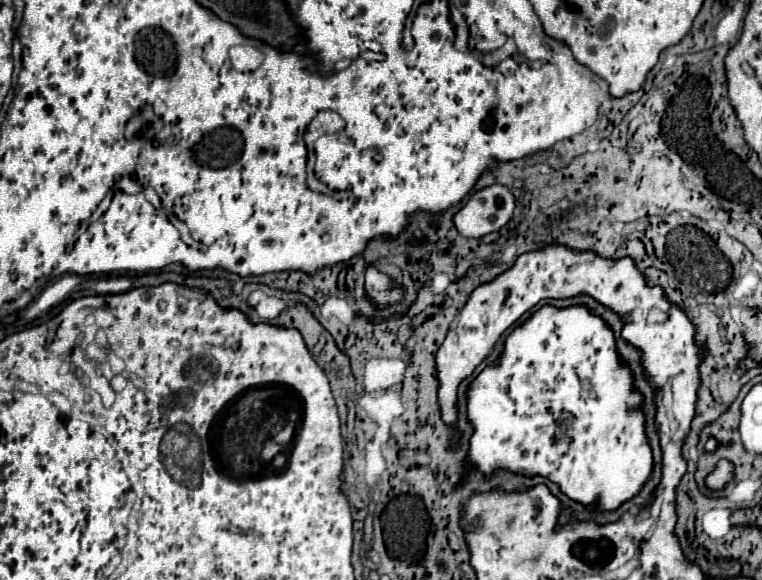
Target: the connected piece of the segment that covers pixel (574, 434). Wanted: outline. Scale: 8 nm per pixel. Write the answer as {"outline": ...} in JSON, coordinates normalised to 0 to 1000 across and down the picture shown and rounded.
{"outline":[[[714,526],[688,560],[677,564],[664,581],[661,609],[659,609],[656,622],[648,626],[648,629],[640,629],[622,653],[622,660],[614,671],[614,722],[622,733],[622,750],[617,753],[614,791],[619,798],[625,798],[627,809],[635,812],[638,819],[643,819],[654,805],[669,809],[675,816],[688,816],[688,819],[696,819],[696,822],[701,822],[706,816],[719,819],[724,829],[730,829],[735,836],[738,850],[745,853],[751,864],[759,864],[759,867],[766,867],[766,871],[785,867],[787,878],[803,881],[803,878],[814,874],[819,864],[824,864],[827,857],[832,857],[843,843],[843,836],[848,833],[848,826],[856,812],[856,778],[853,778],[853,767],[845,753],[845,716],[840,709],[840,695],[843,695],[843,681],[835,678],[832,667],[829,667],[829,643],[827,643],[824,629],[816,629],[811,612],[808,612],[803,567],[787,547],[774,543],[766,526],[756,526],[756,529],[745,529],[745,533],[730,533],[724,526]]]}

